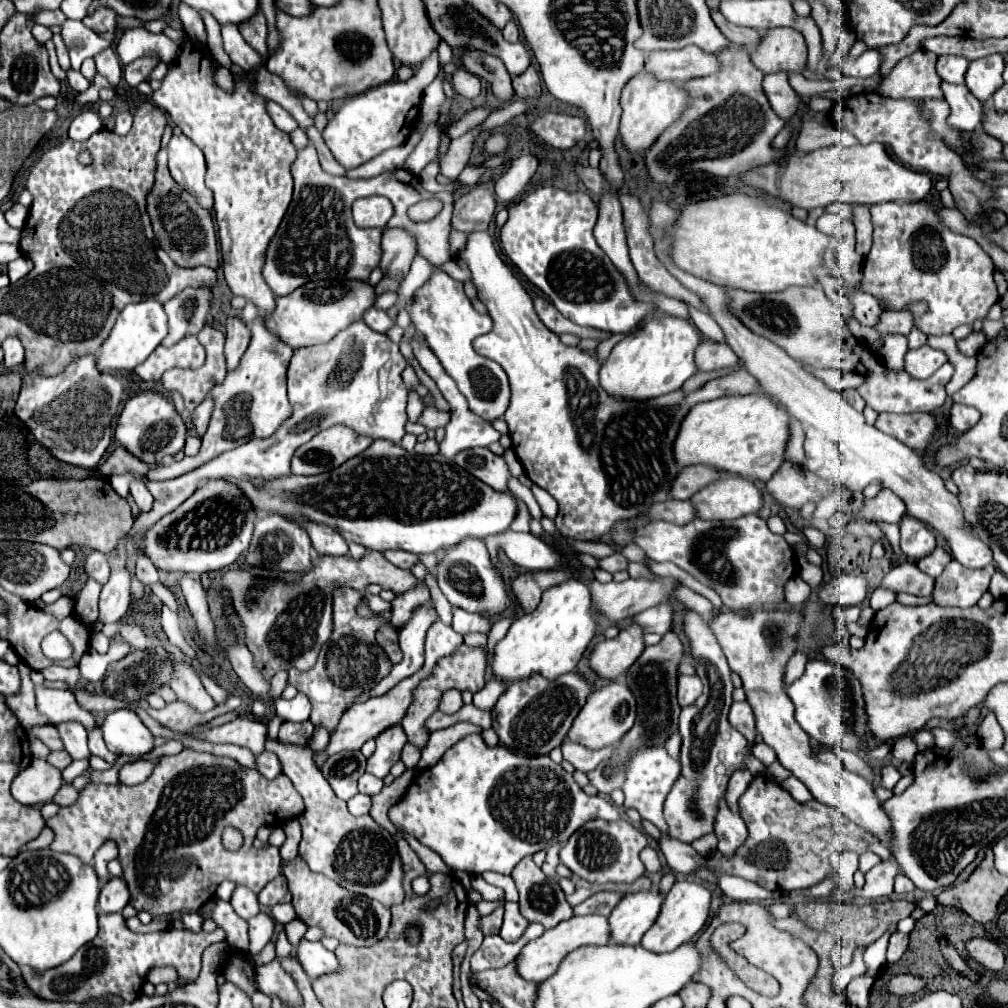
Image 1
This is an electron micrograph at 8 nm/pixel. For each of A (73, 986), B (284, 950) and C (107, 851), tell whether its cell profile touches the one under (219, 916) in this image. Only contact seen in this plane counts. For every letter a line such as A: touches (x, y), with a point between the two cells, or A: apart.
A: touches (223, 931)
B: apart
C: apart

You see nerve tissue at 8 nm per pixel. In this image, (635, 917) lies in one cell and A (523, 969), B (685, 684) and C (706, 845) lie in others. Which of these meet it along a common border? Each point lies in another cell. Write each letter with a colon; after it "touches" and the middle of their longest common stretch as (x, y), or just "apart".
A: touches (608, 929)
B: apart
C: apart

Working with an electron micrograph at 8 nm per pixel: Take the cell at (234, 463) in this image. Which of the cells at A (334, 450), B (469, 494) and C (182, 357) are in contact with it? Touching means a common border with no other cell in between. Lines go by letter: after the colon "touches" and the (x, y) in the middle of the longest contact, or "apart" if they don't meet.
A: touches (322, 431)
B: touches (386, 439)
C: apart

